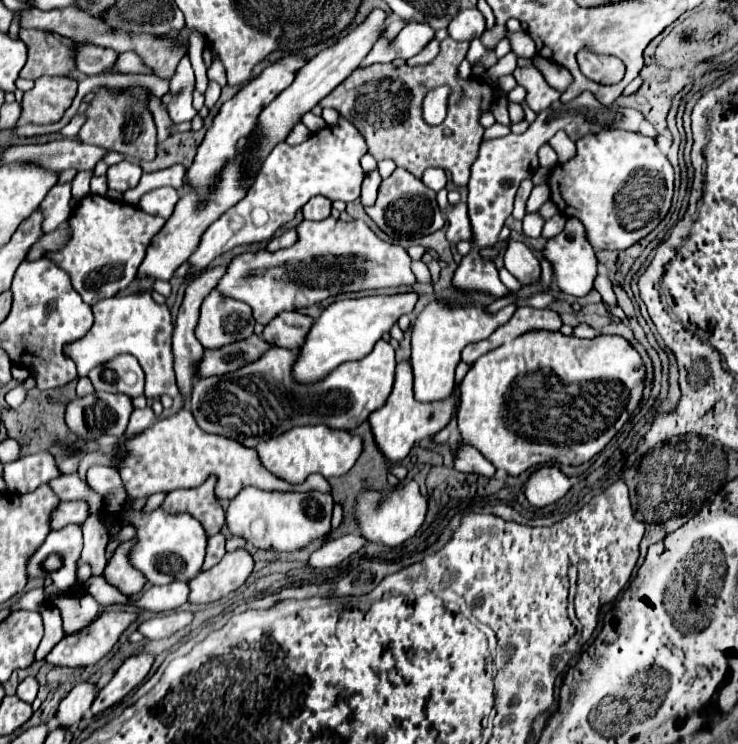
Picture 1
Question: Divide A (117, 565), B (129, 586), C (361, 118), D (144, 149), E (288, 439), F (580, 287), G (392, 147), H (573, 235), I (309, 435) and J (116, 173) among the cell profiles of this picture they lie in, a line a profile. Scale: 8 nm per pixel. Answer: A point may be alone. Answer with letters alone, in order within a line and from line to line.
A B
C G
D
E I
F H
J

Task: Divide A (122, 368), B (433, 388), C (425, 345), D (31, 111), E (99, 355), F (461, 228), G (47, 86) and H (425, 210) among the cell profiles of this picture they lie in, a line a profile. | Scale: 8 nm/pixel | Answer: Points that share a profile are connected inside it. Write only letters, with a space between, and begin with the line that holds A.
A
B C
D G
E
F
H

